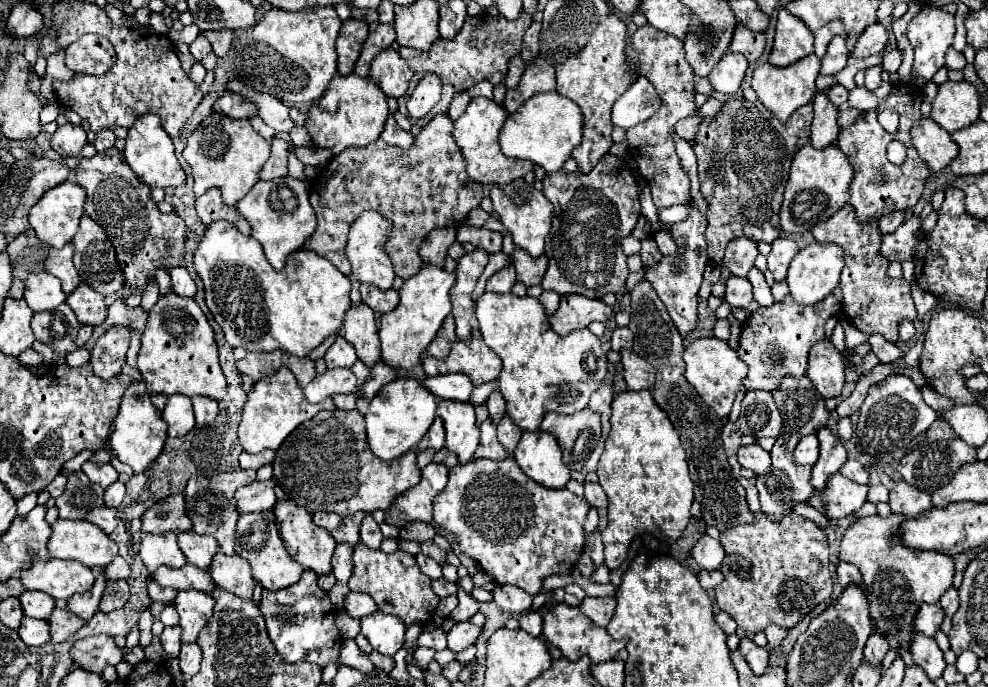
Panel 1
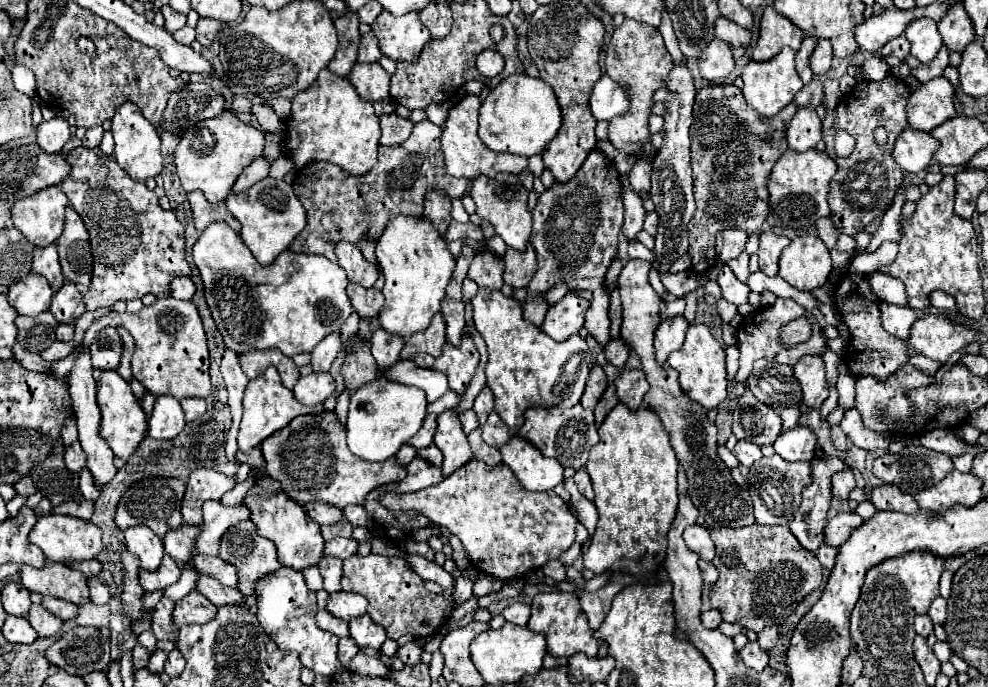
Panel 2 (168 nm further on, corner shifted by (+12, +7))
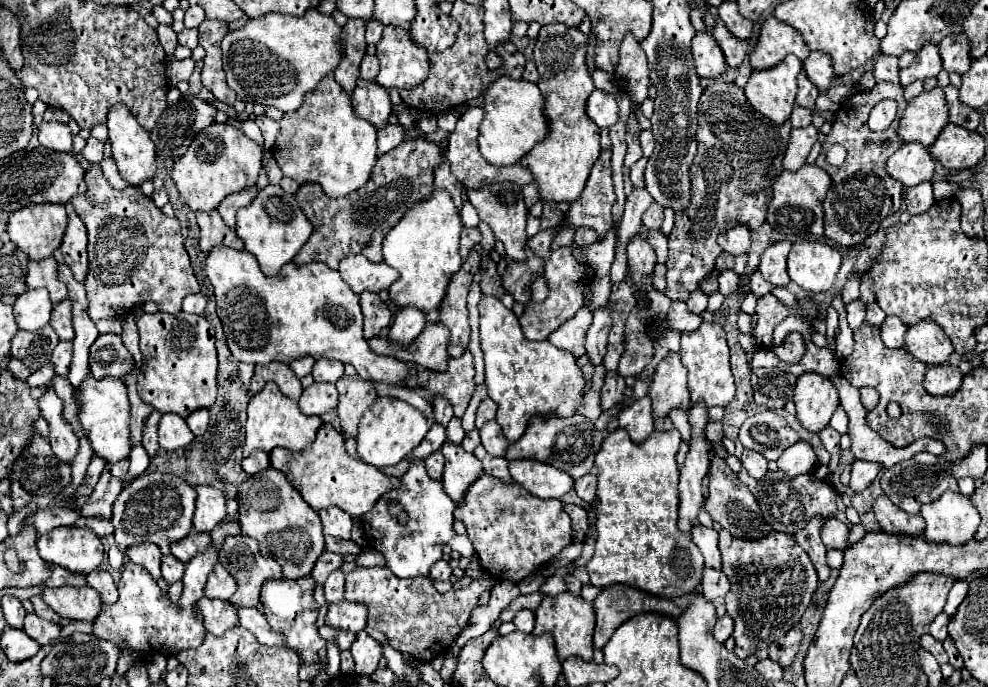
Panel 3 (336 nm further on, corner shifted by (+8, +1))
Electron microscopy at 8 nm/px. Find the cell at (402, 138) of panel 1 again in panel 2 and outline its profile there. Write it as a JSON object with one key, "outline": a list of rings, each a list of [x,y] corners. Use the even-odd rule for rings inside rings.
{"outline":[[[389,114],[389,116],[381,116],[381,144],[383,146],[395,146],[395,144],[403,144],[413,130],[413,122],[407,118],[401,118],[397,114]]]}

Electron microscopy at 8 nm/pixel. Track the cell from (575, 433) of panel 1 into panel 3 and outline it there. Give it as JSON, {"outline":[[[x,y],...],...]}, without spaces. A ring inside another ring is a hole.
{"outline":[[[575,414],[571,418],[559,418],[559,416],[535,416],[531,418],[525,434],[513,442],[507,448],[505,458],[517,460],[517,458],[531,458],[545,464],[551,464],[563,472],[567,472],[573,480],[585,476],[593,468],[593,458],[601,448],[603,434],[595,428],[595,424],[585,418],[583,414]]]}

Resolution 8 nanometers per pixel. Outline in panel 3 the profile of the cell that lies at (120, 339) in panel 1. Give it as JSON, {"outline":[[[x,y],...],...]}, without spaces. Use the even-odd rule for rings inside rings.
{"outline":[[[103,334],[97,338],[97,342],[91,346],[89,352],[89,364],[91,364],[91,376],[93,378],[123,378],[133,370],[133,356],[123,346],[119,334]]]}

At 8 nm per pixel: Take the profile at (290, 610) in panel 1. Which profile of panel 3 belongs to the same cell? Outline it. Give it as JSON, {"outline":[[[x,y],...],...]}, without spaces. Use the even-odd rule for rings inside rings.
{"outline":[[[311,576],[299,580],[267,580],[261,588],[261,604],[265,606],[265,618],[273,630],[285,636],[289,648],[297,650],[305,664],[317,664],[317,652],[325,646],[325,640],[317,632],[317,610],[319,604],[313,598],[315,580]]]}

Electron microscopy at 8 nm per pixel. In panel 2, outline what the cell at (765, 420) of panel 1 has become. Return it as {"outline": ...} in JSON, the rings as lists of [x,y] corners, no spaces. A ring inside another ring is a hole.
{"outline":[[[745,392],[733,410],[733,434],[737,440],[747,440],[757,446],[773,444],[781,434],[781,418],[773,408],[755,400],[751,392]]]}

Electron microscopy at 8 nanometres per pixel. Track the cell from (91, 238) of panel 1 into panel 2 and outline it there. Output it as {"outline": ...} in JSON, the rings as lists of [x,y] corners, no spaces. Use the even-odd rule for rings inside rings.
{"outline":[[[67,206],[65,210],[65,230],[61,238],[57,240],[59,246],[59,258],[63,276],[77,284],[81,292],[87,292],[91,284],[91,248],[89,248],[89,236],[83,220],[77,216],[77,212]]]}

